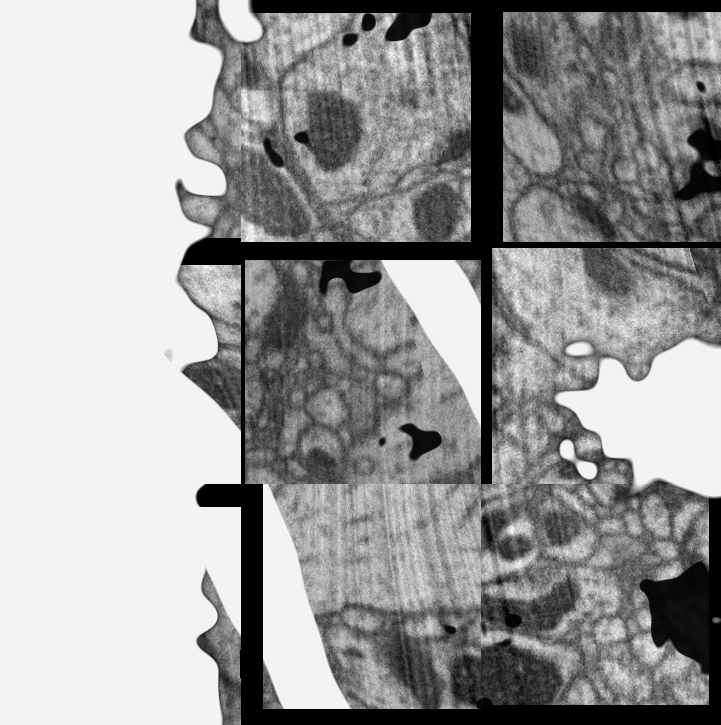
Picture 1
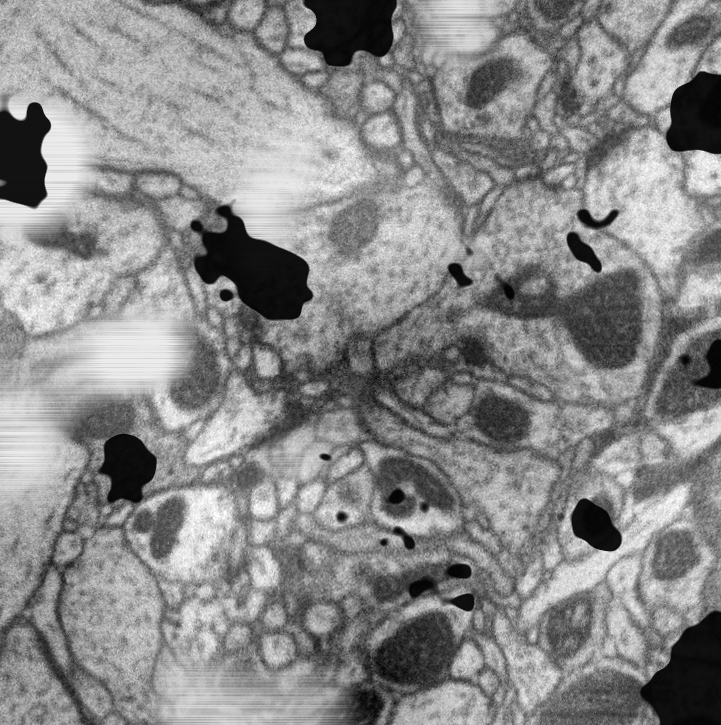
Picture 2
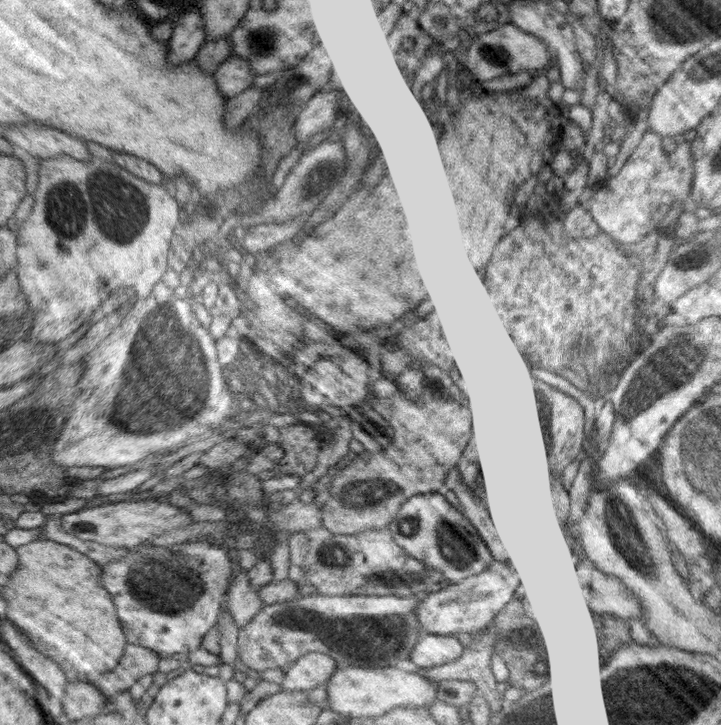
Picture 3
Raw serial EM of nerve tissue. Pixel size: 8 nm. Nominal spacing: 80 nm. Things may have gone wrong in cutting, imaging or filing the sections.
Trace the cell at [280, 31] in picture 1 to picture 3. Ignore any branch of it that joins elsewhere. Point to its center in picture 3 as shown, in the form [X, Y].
[634, 213]

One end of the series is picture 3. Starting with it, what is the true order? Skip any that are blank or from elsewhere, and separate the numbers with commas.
3, 1, 2

